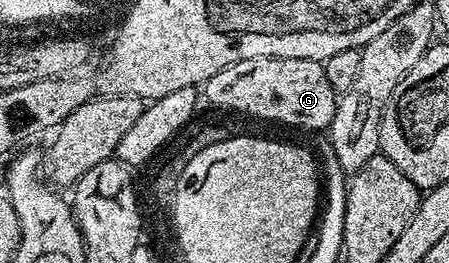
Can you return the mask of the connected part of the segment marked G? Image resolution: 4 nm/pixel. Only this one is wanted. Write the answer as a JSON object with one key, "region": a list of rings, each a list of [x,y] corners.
{"region":[[[283,57],[240,59],[240,63],[232,63],[216,71],[216,75],[205,83],[204,97],[218,109],[235,109],[250,117],[263,117],[266,121],[279,121],[282,125],[299,125],[302,129],[322,131],[329,130],[339,100],[332,83],[328,83],[323,62]]]}

